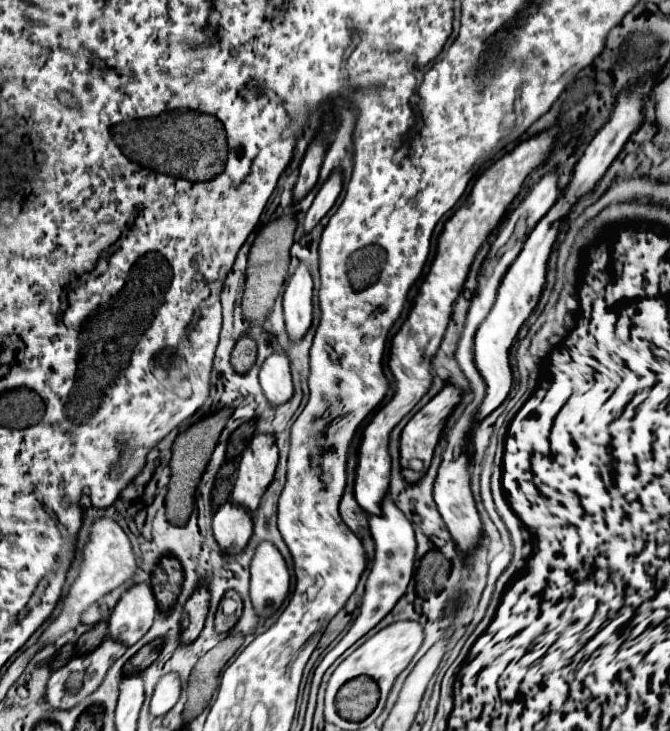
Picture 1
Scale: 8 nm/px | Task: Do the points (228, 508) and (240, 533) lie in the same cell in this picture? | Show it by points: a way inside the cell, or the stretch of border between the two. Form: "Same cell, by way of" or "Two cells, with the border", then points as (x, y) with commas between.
Same cell, by way of (232, 521)

